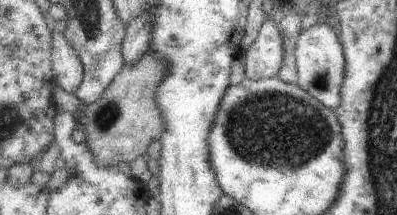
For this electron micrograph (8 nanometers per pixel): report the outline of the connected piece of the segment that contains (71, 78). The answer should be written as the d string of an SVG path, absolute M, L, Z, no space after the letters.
M64 33L52 34L52 66L56 85L75 95L84 80L84 65Z

